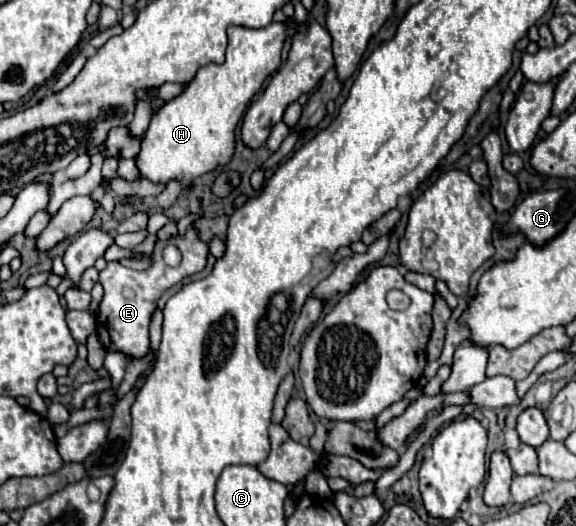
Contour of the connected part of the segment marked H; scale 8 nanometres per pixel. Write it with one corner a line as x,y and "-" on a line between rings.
292,20
288,24
272,22
262,30
230,26
224,64
202,66
186,90
166,102
150,120
138,154
140,176
160,184
178,178
186,184
216,166
228,164
234,152
234,128
264,80
280,68
284,38
292,36
294,30
296,24

